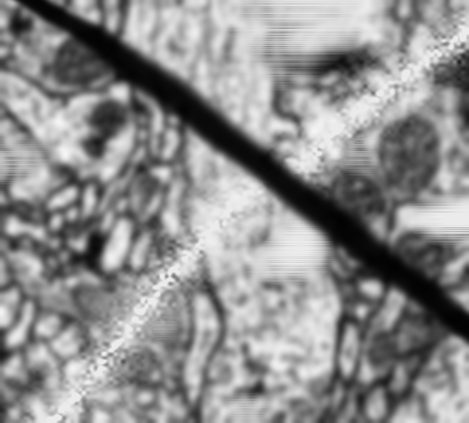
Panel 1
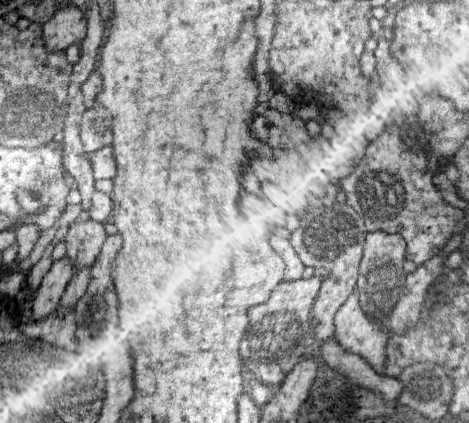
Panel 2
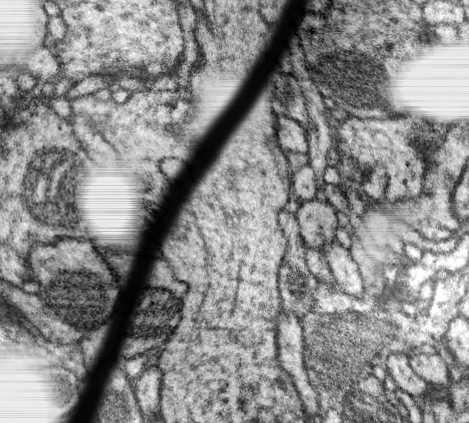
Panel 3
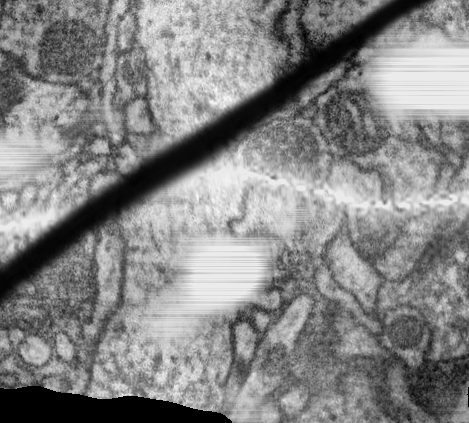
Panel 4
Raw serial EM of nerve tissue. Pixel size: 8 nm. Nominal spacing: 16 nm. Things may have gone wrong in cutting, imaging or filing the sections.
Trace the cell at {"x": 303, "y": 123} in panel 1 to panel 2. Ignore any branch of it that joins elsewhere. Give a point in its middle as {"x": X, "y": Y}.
{"x": 300, "y": 160}

